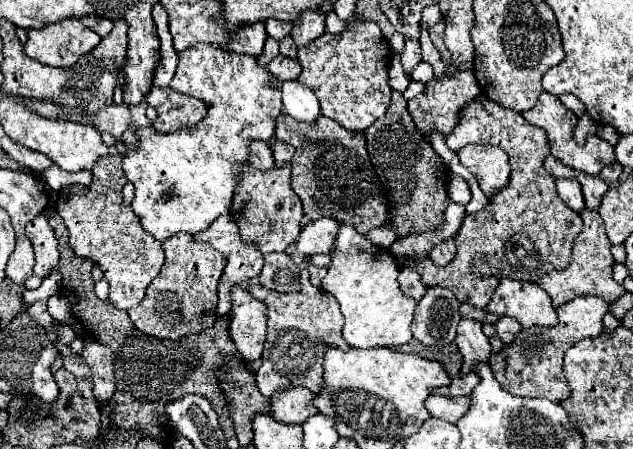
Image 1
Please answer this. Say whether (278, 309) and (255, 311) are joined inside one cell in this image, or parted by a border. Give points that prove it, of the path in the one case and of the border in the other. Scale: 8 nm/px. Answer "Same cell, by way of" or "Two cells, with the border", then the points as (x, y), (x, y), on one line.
Two cells, with the border (246, 287), (251, 296), (267, 305), (267, 335), (262, 357)

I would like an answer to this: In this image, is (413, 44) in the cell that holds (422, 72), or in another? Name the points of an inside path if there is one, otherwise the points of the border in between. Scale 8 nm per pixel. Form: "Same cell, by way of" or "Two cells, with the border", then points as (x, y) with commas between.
Two cells, with the border (414, 81), (413, 76), (411, 76), (411, 72), (413, 71), (413, 68), (415, 68), (415, 66), (419, 64), (419, 62), (423, 61)

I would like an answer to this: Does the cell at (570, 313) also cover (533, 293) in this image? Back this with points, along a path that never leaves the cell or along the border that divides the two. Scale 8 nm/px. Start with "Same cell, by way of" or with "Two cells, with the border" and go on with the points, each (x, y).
Two cells, with the border (522, 329), (532, 328), (533, 326), (556, 326), (558, 324), (558, 314), (556, 309)

